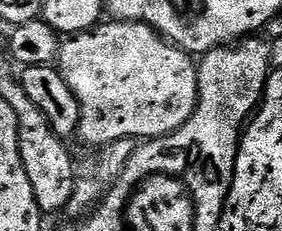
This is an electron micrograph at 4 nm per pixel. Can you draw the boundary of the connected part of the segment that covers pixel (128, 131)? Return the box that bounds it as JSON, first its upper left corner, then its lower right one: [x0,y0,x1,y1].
[59,22,197,149]

